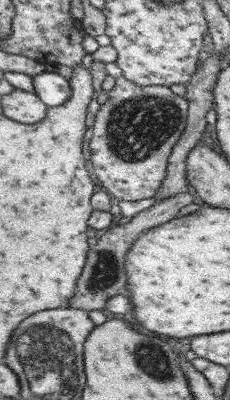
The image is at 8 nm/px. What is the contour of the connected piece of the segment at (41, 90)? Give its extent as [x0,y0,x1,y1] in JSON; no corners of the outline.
[34,72,72,107]

